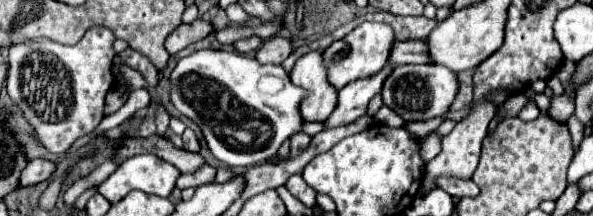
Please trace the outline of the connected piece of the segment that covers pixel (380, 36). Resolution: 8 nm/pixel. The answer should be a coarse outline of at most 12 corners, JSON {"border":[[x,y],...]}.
{"border":[[359,24],[325,50],[337,90],[387,64],[389,24]]}

